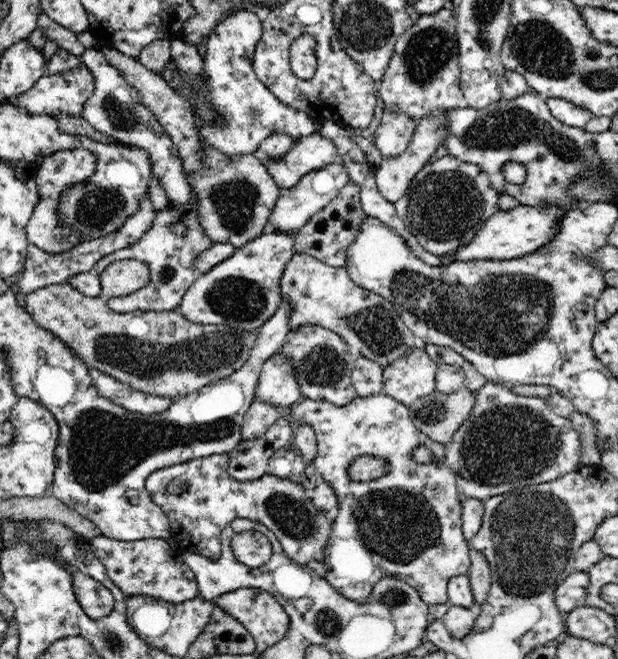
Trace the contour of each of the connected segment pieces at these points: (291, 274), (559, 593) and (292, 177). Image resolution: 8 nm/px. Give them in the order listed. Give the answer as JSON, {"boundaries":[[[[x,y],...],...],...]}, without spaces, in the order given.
{"boundaries":[[[[295,254],[285,266],[281,281],[281,300],[291,304],[289,316],[290,331],[298,330],[304,324],[319,324],[322,328],[335,332],[349,345],[349,350],[356,356],[367,358],[377,362],[382,368],[392,364],[408,354],[419,341],[415,334],[403,323],[395,306],[389,303],[383,296],[358,286],[348,274],[345,267],[334,268],[320,260],[316,260],[306,254]]],[[[575,570],[569,574],[555,591],[555,604],[560,612],[568,614],[576,608],[585,606],[588,585],[588,572]]],[[[319,132],[296,138],[289,152],[280,159],[263,157],[260,152],[257,155],[263,160],[279,189],[293,188],[306,174],[341,162],[336,145]]]]}

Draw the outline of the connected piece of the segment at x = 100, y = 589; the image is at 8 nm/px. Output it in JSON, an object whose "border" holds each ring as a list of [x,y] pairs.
{"border":[[[70,565],[67,566],[67,571],[72,577],[76,601],[84,609],[84,613],[92,620],[101,620],[109,616],[115,601],[107,588]]]}

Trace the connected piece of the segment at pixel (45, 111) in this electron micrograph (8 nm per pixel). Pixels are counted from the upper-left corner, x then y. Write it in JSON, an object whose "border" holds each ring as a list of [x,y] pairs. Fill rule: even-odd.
{"border":[[[80,62],[80,66],[76,66],[68,72],[60,72],[60,74],[52,74],[52,76],[45,74],[38,79],[38,82],[30,90],[12,99],[9,104],[16,109],[23,110],[29,116],[47,115],[58,117],[64,115],[64,117],[82,117],[84,104],[92,96],[94,89],[95,82],[92,73],[83,62]]]}

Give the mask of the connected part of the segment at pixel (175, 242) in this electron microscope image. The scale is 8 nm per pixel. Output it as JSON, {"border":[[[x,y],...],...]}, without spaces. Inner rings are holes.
{"border":[[[193,193],[193,197],[185,205],[174,205],[169,202],[164,210],[159,210],[155,215],[152,228],[149,228],[148,232],[145,232],[133,246],[104,256],[98,260],[92,270],[72,276],[68,283],[82,294],[96,298],[101,291],[99,276],[111,262],[126,259],[141,260],[148,265],[150,282],[132,294],[109,298],[108,306],[119,313],[177,310],[184,293],[198,278],[196,267],[194,267],[195,260],[214,244],[198,223],[196,204],[198,204],[196,193]]]}

